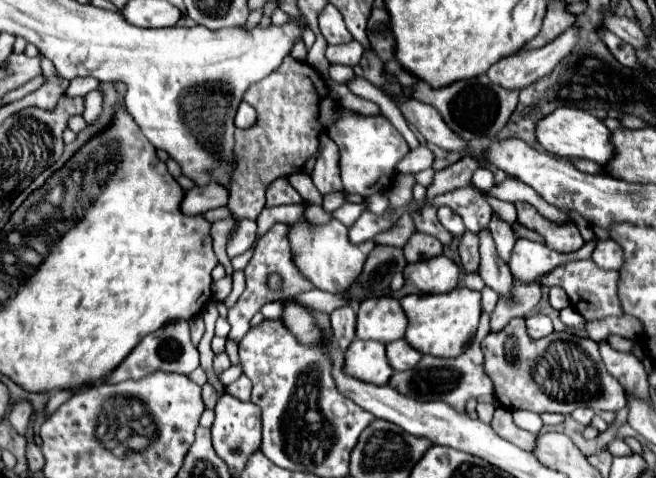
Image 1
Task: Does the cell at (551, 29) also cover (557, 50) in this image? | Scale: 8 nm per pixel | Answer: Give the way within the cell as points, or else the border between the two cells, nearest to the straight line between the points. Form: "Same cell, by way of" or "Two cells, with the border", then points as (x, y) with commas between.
Two cells, with the border (524, 49), (532, 50), (544, 47), (544, 45), (555, 41), (556, 37), (559, 37), (566, 29), (573, 26)

